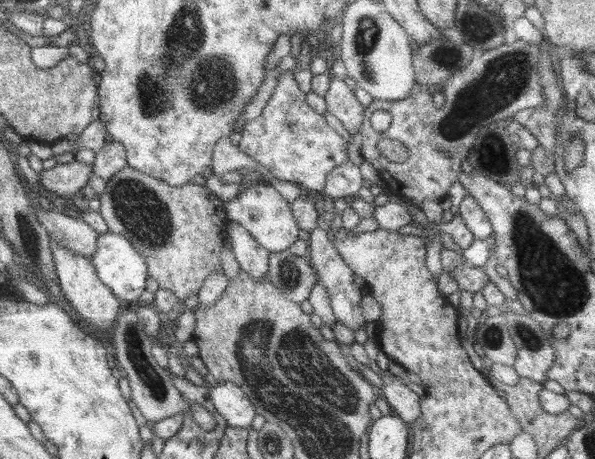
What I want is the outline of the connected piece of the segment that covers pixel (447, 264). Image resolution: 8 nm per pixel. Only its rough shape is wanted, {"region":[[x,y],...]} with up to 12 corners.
{"region":[[443,247],[443,272],[459,288],[481,292],[489,283],[484,269]]}

